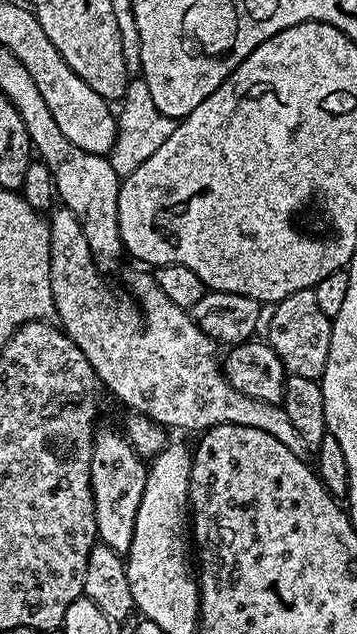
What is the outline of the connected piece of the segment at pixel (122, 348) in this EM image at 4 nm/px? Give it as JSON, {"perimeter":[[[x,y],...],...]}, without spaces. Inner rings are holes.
{"perimeter":[[[64,206],[52,209],[48,217],[49,233],[51,234],[51,294],[53,295],[53,310],[60,327],[83,350],[87,362],[93,367],[93,373],[102,385],[105,384],[126,404],[133,408],[134,413],[150,416],[152,420],[166,429],[182,428],[185,432],[204,433],[220,424],[238,424],[251,426],[255,430],[263,430],[271,434],[271,438],[279,438],[295,458],[308,461],[311,449],[303,442],[299,430],[291,423],[291,418],[281,404],[263,402],[259,398],[251,398],[229,384],[223,371],[223,360],[217,351],[219,345],[212,340],[193,321],[192,315],[186,309],[175,306],[163,290],[153,281],[152,275],[145,274],[134,282],[137,300],[141,303],[141,312],[129,300],[116,300],[111,289],[105,285],[106,277],[99,271],[93,261],[91,250],[87,246],[87,238],[83,238],[83,230]]]}

